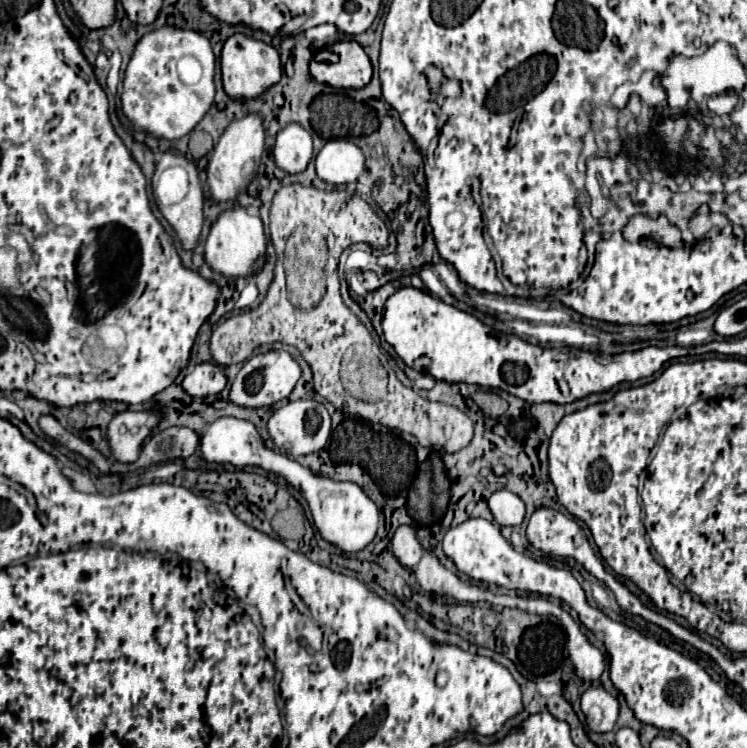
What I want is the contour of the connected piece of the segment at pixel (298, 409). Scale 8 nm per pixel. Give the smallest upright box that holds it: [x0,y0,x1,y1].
[267,400,331,456]

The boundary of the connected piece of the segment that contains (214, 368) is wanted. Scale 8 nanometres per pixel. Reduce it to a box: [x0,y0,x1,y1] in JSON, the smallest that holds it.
[183,364,227,396]

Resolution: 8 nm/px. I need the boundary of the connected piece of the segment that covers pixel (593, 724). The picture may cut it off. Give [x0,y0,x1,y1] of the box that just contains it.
[581,682,619,732]

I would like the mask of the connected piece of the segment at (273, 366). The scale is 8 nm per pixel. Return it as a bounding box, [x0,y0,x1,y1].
[229,350,301,408]

